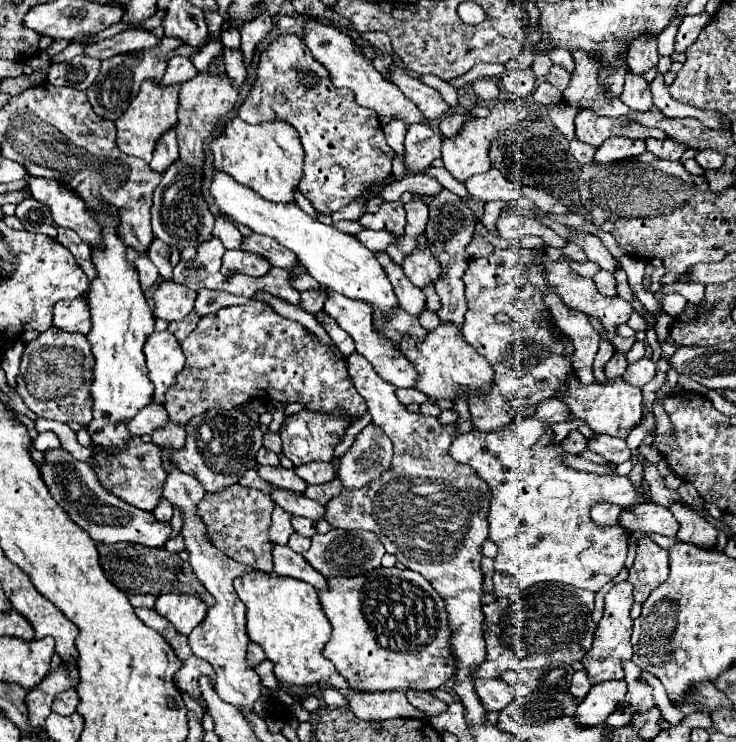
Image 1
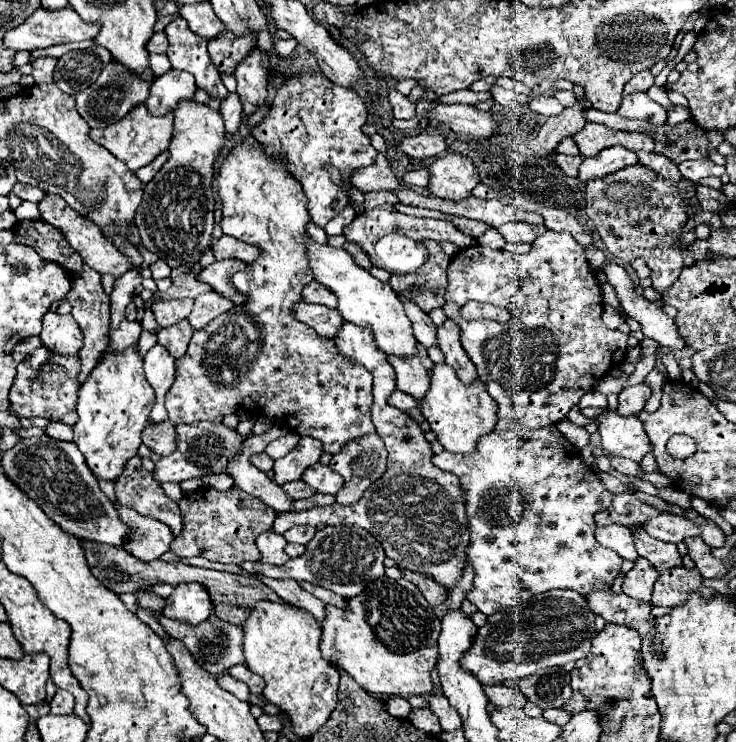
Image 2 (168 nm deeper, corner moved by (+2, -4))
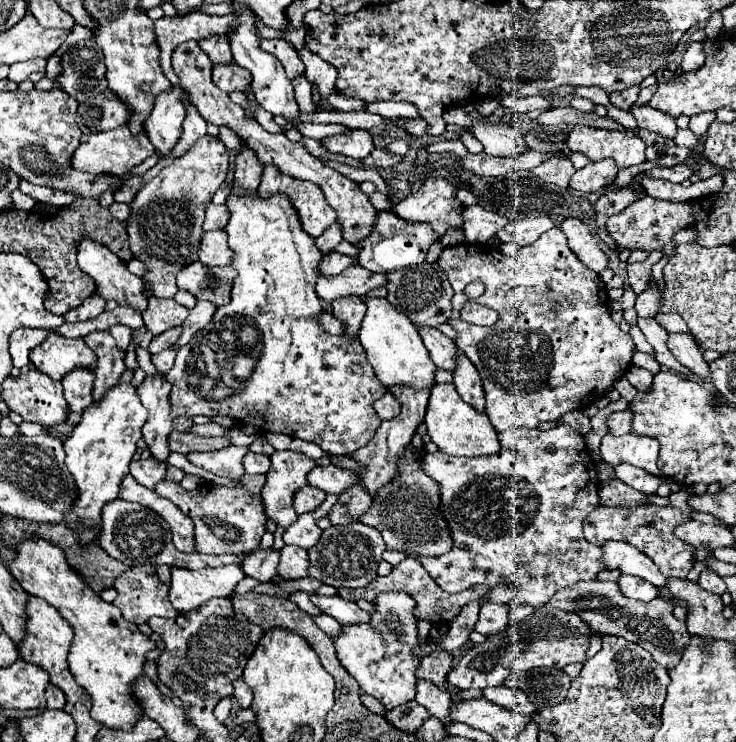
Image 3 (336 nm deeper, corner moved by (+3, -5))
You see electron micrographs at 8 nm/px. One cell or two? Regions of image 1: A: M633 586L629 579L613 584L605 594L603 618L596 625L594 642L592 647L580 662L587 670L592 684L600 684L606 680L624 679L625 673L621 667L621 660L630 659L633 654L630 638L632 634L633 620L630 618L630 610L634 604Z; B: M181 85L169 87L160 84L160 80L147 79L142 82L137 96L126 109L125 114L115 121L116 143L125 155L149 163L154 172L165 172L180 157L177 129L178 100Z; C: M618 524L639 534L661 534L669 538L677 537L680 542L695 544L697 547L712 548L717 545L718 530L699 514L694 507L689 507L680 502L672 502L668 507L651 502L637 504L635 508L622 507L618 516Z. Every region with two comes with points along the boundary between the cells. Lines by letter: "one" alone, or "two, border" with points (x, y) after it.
A: one
B: two, border (174, 126), (171, 126), (154, 143), (149, 163)
C: two, border (668, 507), (668, 510), (679, 524), (676, 536)

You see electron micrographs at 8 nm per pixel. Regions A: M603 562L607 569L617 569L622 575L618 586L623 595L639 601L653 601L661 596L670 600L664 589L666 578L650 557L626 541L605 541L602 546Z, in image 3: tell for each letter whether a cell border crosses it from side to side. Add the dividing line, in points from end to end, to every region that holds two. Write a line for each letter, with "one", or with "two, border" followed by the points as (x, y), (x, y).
A: two, border (622, 574), (628, 573), (641, 576), (659, 590), (659, 595)

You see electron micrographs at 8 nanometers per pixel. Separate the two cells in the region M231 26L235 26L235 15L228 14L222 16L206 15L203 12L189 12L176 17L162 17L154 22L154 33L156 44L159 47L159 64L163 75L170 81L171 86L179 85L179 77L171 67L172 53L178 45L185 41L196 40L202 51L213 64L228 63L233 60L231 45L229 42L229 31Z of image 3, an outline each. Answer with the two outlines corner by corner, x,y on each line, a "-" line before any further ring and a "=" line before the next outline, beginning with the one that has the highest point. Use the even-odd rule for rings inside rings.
191,11
176,17
157,19
154,22
154,33
159,47
159,64
171,86
180,84
179,77
171,67
174,49
185,41
199,41
214,34
229,36
231,26
235,26
233,14
216,16
=
214,34
198,41
198,45
213,64
228,63
233,60
229,36

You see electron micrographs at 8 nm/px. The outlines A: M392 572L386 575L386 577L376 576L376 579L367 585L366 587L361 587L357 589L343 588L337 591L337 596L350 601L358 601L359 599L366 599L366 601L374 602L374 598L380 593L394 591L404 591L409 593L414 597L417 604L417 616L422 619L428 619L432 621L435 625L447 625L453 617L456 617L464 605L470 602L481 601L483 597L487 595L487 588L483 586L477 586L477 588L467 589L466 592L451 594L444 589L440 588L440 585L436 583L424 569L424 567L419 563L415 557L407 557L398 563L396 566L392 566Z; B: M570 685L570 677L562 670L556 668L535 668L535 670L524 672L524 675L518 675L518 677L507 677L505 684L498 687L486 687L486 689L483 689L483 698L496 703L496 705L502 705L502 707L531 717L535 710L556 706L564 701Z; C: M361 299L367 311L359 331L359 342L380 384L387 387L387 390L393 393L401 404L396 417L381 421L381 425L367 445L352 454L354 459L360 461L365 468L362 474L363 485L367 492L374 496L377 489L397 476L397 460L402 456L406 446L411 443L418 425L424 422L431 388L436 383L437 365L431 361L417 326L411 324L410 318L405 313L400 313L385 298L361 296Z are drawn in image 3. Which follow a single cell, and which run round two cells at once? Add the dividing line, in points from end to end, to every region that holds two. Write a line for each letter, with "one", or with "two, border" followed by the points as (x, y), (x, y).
A: one
B: two, border (504, 684), (519, 688), (535, 709)
C: two, border (430, 388), (427, 385), (415, 388), (408, 384), (395, 384), (390, 390)

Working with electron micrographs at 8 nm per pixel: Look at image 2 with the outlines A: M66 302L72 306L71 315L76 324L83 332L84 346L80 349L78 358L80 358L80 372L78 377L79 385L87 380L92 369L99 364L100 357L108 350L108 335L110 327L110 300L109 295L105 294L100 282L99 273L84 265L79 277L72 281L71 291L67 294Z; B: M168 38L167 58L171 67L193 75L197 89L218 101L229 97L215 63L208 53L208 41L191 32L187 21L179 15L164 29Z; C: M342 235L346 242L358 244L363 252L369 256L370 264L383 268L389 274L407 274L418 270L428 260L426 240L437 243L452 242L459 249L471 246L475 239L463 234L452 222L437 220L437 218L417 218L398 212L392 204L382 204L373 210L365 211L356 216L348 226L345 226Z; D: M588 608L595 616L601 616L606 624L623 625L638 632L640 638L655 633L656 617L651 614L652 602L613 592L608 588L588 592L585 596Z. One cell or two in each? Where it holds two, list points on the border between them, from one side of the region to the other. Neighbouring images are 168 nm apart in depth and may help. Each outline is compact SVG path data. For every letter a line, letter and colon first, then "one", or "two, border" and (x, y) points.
A: one
B: one
C: one
D: one

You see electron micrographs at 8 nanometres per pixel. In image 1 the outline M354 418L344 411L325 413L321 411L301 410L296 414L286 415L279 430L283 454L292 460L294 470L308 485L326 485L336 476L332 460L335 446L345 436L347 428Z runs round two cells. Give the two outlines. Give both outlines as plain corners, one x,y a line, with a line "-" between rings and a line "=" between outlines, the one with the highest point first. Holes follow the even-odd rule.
305,409
296,414
286,415
279,430
283,454
292,460
295,467
315,461
332,462
335,446
341,442
341,438
353,422
354,418
344,411
325,413
=
315,461
294,467
297,476
300,476
308,485
326,485
336,476
332,462

